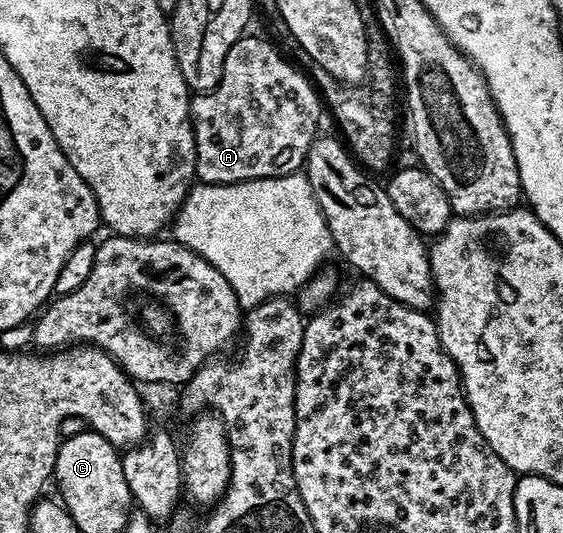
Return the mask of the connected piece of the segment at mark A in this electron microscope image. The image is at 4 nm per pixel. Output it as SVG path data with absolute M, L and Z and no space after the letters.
M246 34L231 46L216 88L192 97L189 114L197 143L196 179L202 184L238 184L244 180L286 176L304 169L313 141L319 135L321 100L312 82L295 65L288 64L277 53L275 45L268 44L261 36Z

